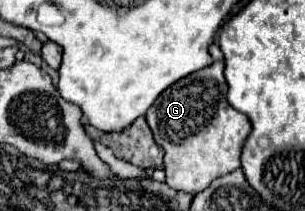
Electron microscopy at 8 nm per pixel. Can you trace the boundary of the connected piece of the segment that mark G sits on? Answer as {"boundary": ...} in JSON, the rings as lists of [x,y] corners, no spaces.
{"boundary":[[[215,61],[209,67],[183,77],[167,87],[147,111],[147,123],[153,137],[165,149],[165,183],[171,189],[199,193],[217,177],[241,167],[239,157],[243,143],[251,133],[251,123],[227,103],[223,69],[225,63]]]}

